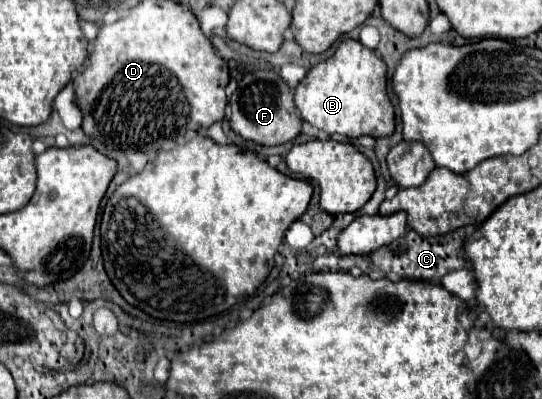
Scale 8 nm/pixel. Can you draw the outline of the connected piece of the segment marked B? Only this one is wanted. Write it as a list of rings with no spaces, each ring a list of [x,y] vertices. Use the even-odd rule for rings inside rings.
[[[344,40],[330,58],[312,66],[294,90],[294,104],[304,122],[328,136],[358,138],[368,134],[380,138],[394,132],[394,108],[386,92],[386,64],[358,40]]]

